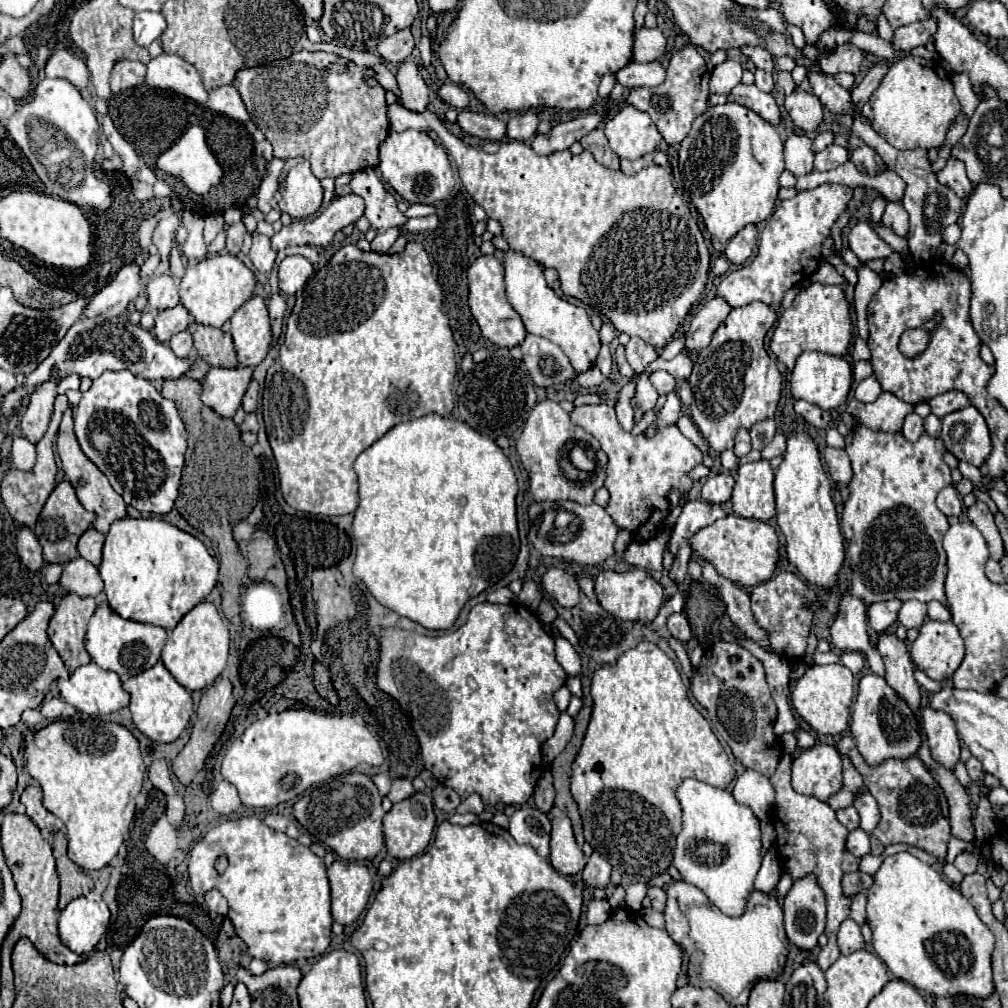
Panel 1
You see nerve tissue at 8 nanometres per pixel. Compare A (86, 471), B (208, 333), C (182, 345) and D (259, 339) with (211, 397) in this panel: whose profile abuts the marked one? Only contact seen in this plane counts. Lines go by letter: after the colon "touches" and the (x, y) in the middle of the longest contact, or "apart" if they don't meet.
A: apart
B: touches (224, 367)
C: apart
D: touches (245, 366)

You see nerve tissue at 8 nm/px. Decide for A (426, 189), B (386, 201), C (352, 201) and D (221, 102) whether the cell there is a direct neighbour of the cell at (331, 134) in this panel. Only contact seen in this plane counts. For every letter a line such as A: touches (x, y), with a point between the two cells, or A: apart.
A: touches (378, 149)
B: touches (363, 168)
C: apart
D: touches (243, 101)

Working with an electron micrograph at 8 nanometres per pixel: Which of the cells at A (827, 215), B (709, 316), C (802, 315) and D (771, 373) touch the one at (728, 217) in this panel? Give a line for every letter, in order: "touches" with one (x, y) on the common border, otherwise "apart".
A: touches (771, 214)
B: apart
C: apart
D: apart

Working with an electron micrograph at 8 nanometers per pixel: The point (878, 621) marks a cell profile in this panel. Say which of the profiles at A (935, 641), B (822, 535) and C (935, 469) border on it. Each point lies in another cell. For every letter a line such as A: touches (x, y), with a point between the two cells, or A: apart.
A: apart
B: apart
C: touches (887, 599)

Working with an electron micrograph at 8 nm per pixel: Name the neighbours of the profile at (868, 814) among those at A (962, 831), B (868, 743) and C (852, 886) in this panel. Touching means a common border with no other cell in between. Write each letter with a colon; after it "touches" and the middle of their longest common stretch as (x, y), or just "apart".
A: apart
B: apart
C: apart

